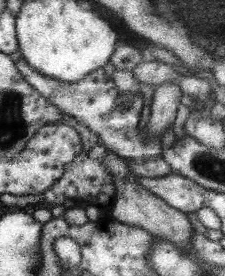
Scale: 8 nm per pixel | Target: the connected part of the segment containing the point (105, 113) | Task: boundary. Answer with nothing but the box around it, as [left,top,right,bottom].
[16,58,163,162]

